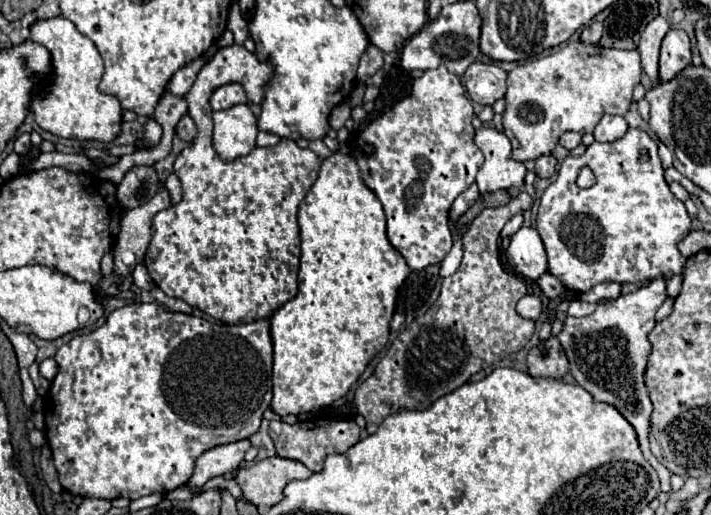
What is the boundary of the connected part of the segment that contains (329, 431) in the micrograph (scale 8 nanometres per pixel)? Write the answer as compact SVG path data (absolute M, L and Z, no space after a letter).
M279 420L271 422L269 428L271 438L275 440L277 446L277 456L285 456L285 458L293 458L303 462L311 472L319 472L323 468L323 458L327 454L337 454L337 452L347 452L353 444L357 444L359 440L359 426L355 420L327 420L321 422L313 428L309 428L307 424L285 424Z

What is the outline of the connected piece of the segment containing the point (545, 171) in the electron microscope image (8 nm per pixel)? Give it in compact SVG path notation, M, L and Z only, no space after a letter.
M541 156L535 160L535 174L539 178L549 178L555 172L555 164L557 160L553 156Z

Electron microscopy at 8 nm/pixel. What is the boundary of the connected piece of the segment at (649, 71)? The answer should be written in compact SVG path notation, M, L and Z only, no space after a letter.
M655 16L647 28L641 34L639 40L639 54L641 54L641 66L645 70L645 74L651 78L651 82L659 82L657 80L657 64L659 64L659 46L661 40L665 38L669 30L669 22L663 16Z

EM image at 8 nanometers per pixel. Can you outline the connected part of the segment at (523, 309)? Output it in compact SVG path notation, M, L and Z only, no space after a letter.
M527 294L517 302L517 314L527 320L537 320L541 316L541 308L541 300L533 294Z

